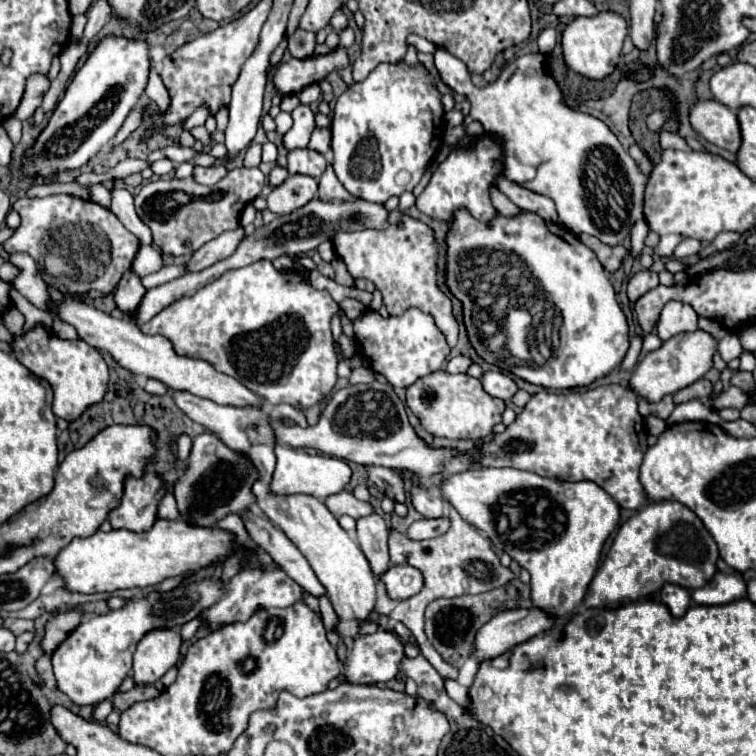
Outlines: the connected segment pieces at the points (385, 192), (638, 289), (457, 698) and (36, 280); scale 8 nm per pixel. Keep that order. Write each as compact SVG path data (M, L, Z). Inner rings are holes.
M378 64L362 82L354 82L332 108L334 172L356 198L384 204L390 196L414 190L442 144L444 106L434 76L424 64Z
M642 270L638 274L634 274L628 282L628 298L630 304L634 304L640 296L644 296L648 290L658 286L658 274L652 270Z
M444 680L444 686L446 686L448 696L454 702L458 702L460 706L470 706L470 696L468 696L468 688L466 686L460 686L456 680Z
M16 252L16 254L10 254L8 256L8 262L14 264L20 270L18 276L14 278L12 286L24 298L28 298L36 308L44 310L46 308L46 302L50 300L50 294L46 292L46 282L40 278L40 272L38 272L38 266L36 266L34 258L30 254Z

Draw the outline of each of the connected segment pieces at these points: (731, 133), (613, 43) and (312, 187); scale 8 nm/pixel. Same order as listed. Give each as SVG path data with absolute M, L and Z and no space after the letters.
M716 100L696 102L690 112L690 124L708 142L732 154L736 154L742 144L738 116L722 102L716 102Z
M600 12L592 18L574 18L562 32L562 54L568 68L588 80L604 80L620 62L622 42L628 34L628 24L616 12Z
M288 176L288 180L274 188L268 196L268 210L274 214L290 214L296 208L302 208L306 202L316 198L318 182L312 176Z

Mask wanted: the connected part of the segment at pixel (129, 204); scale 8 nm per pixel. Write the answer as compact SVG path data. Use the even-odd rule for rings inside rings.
M114 186L112 188L112 202L110 202L110 210L120 218L120 222L140 238L142 244L152 244L152 232L150 228L138 218L136 210L134 210L134 198L126 188Z

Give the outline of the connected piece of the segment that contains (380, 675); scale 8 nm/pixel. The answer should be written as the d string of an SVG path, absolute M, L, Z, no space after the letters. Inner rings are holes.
M384 630L358 636L344 662L344 680L350 684L374 684L392 680L404 656L402 642Z

